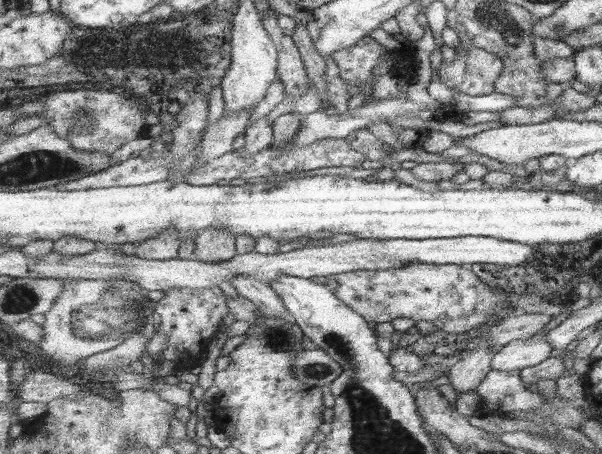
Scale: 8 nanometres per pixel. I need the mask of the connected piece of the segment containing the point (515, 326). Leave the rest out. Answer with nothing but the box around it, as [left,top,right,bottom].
[488,313,555,346]

